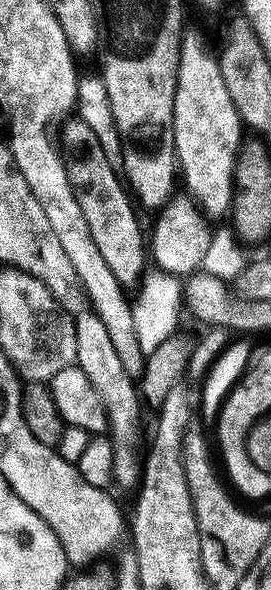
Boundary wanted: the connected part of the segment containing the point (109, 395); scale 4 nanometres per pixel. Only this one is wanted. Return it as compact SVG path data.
M87 312L81 319L77 319L74 331L76 332L76 348L78 349L78 360L76 365L84 372L84 376L88 376L88 380L92 380L92 384L106 405L106 411L110 416L109 429L115 430L118 434L130 434L134 430L134 424L138 416L138 406L140 407L140 390L136 385L135 379L124 368L124 364L120 364L120 356L116 354L116 348L112 348L112 339L108 337L108 332L104 332L104 324L99 320L98 315L93 312Z

